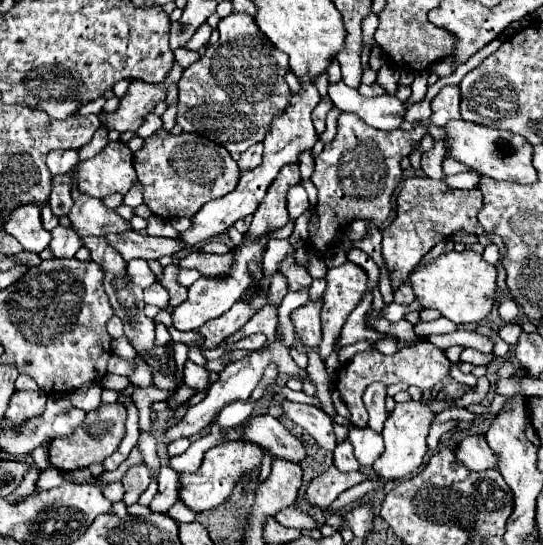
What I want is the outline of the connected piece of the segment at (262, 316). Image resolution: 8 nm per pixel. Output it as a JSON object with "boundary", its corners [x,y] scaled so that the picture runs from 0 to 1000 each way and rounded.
{"boundary":[[[483,561],[483,569],[475,569],[475,576],[468,576],[468,583],[460,583],[460,591],[453,591],[449,602],[442,602],[431,617],[424,617],[405,629],[403,637],[435,628],[442,620],[453,620],[460,613],[475,613],[475,609],[483,609],[494,620],[494,628],[501,628],[505,613],[508,613],[508,594],[512,594],[512,565]]]}

